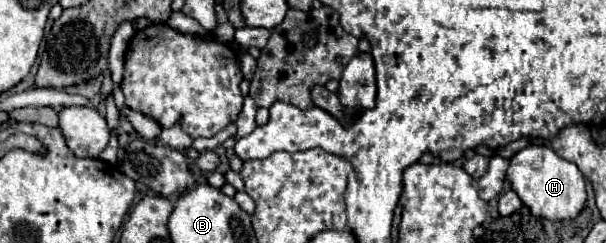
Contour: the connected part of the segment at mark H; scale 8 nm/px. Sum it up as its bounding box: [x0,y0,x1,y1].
[506,145,586,221]

